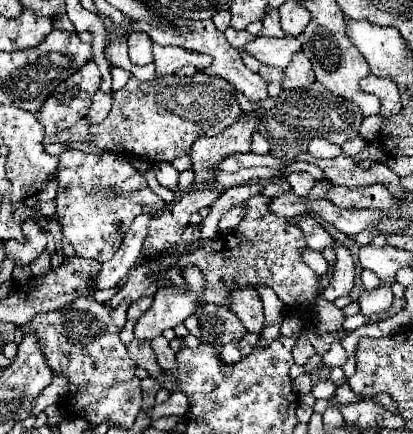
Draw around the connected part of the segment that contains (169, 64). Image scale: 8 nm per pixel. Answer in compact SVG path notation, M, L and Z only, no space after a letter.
M153 43L153 58L156 76L174 74L182 66L194 66L198 70L204 70L212 62L212 56L208 56L208 54L194 54L192 50L186 50L186 48L162 46L157 43Z

